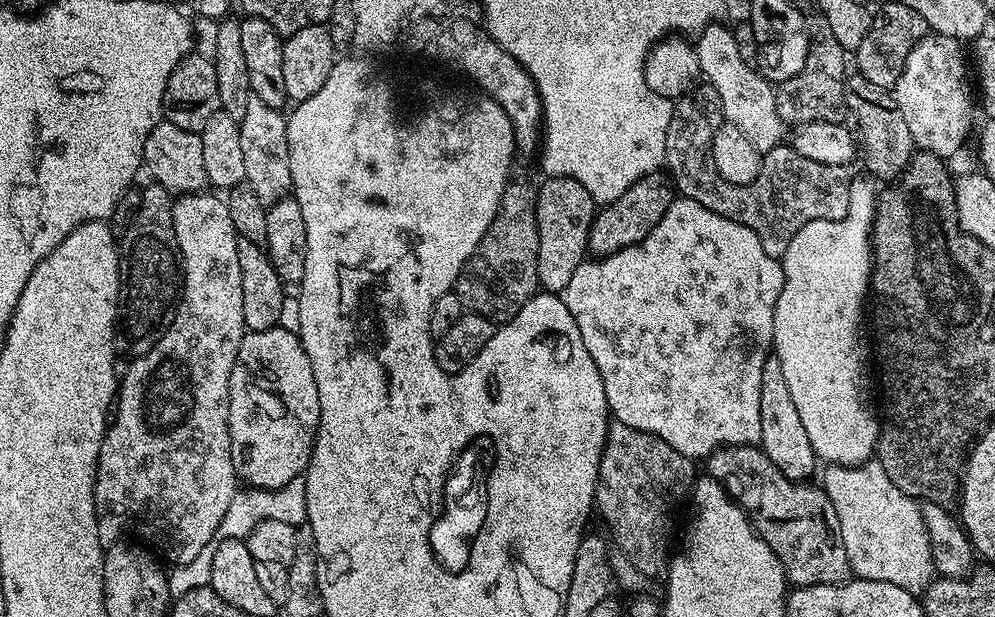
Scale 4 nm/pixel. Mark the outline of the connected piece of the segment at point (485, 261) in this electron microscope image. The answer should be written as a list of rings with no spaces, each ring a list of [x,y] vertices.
[[[512,182],[502,194],[498,214],[494,214],[486,234],[475,241],[468,260],[459,269],[454,290],[468,312],[476,312],[493,322],[503,322],[513,320],[525,302],[537,295],[539,288],[536,188]]]

